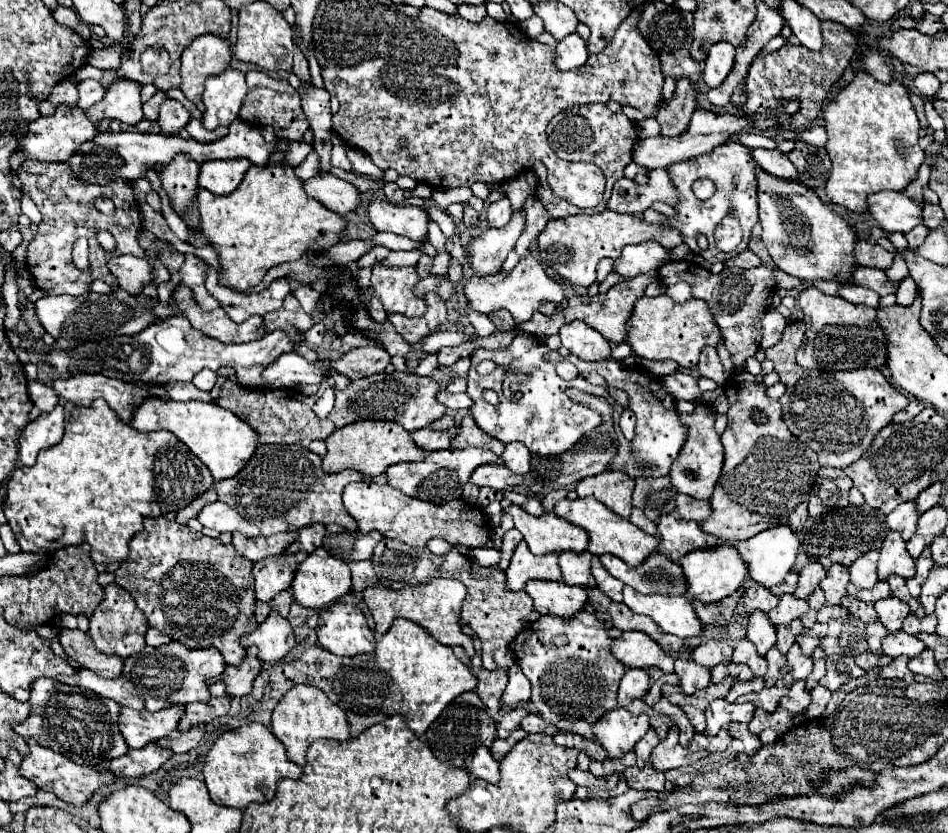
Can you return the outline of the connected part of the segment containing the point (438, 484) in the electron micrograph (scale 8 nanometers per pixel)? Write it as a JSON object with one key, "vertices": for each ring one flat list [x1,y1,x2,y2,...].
{"vertices":[[466,447,466,449,442,449,442,451,432,451,426,455,422,461,408,461,408,463,396,463,386,469,388,475,388,485,394,489,400,489,408,497,416,497,434,505,444,505,450,499,460,499,462,487,468,481,468,475,478,465,484,463,502,463,492,451,488,449,476,449,476,447]]}

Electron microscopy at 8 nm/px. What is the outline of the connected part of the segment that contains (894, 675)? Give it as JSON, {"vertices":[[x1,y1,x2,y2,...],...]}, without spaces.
{"vertices":[[896,657,890,665,880,669,880,677,884,679,904,679,904,681,914,681,914,673,908,669,908,657]]}

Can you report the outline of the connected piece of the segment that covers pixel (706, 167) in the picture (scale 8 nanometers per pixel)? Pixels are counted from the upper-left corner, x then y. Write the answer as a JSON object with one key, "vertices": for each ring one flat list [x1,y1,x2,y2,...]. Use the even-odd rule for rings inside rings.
{"vertices":[[728,141,722,147,716,147,714,151,710,151,708,155,700,155,700,159,688,159,688,163,674,163,672,167,668,167,668,171,672,171,672,181,676,183,676,189,680,191,680,203,676,207,678,215,676,217,668,217,668,225,676,227,678,231,682,231,684,235,684,243,700,257,704,257,710,263,718,263,718,261,728,261,734,259,736,255,740,255,744,249,748,249,748,241,750,241,750,231,752,227,758,223,758,201,756,201,756,177,754,177,754,159,748,151,748,147,736,143,736,141],[696,179,710,179,716,185,716,193,714,197,700,201,694,197,692,193,692,183],[734,213,740,219,744,237,742,243,732,251,732,253,724,253,714,245,714,229,716,225,726,217],[698,235,706,235,710,247,706,251,702,251,696,243]]}

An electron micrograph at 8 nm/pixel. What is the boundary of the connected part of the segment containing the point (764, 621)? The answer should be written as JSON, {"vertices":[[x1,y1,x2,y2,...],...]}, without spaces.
{"vertices":[[754,611,748,615,746,637,756,645,760,655,766,655,766,651,776,645,776,627,772,627,772,621,764,611]]}

